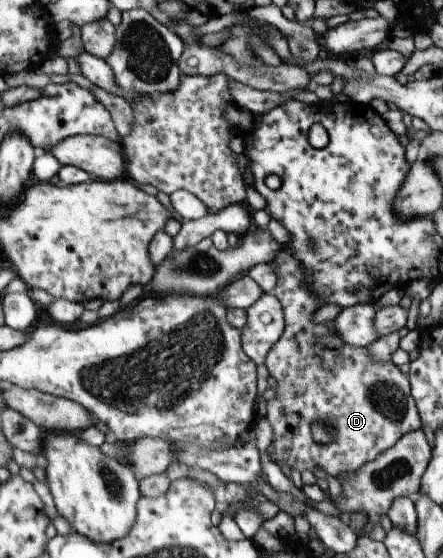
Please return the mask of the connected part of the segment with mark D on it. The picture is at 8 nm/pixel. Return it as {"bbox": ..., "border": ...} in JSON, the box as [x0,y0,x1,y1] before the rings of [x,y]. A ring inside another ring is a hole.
{"bbox":[265,246,422,481],"border":[[[284,246],[274,258],[274,271],[277,282],[274,295],[284,307],[285,325],[280,341],[272,347],[266,357],[266,369],[276,379],[276,397],[266,401],[265,418],[274,432],[274,439],[267,448],[268,457],[278,465],[288,465],[296,471],[324,471],[340,481],[346,481],[366,463],[374,461],[378,455],[390,449],[405,433],[420,429],[422,421],[412,394],[410,381],[394,362],[374,361],[368,351],[361,347],[346,345],[334,329],[334,323],[328,320],[322,323],[314,321],[314,313],[320,308],[320,301],[312,297],[312,291],[306,283],[306,269],[300,265],[292,249]],[[312,423],[334,425],[332,443],[320,445],[312,441]]]}

